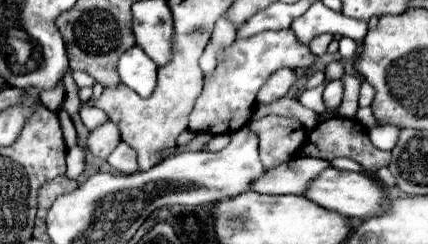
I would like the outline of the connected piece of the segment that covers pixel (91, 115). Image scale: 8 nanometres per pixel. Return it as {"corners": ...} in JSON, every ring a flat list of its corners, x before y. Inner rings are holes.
{"corners":[[81,102,79,106,79,114,81,114,81,120,83,124,91,130,91,128,97,128,97,124,103,124,107,120,107,114,95,106,87,106]]}

